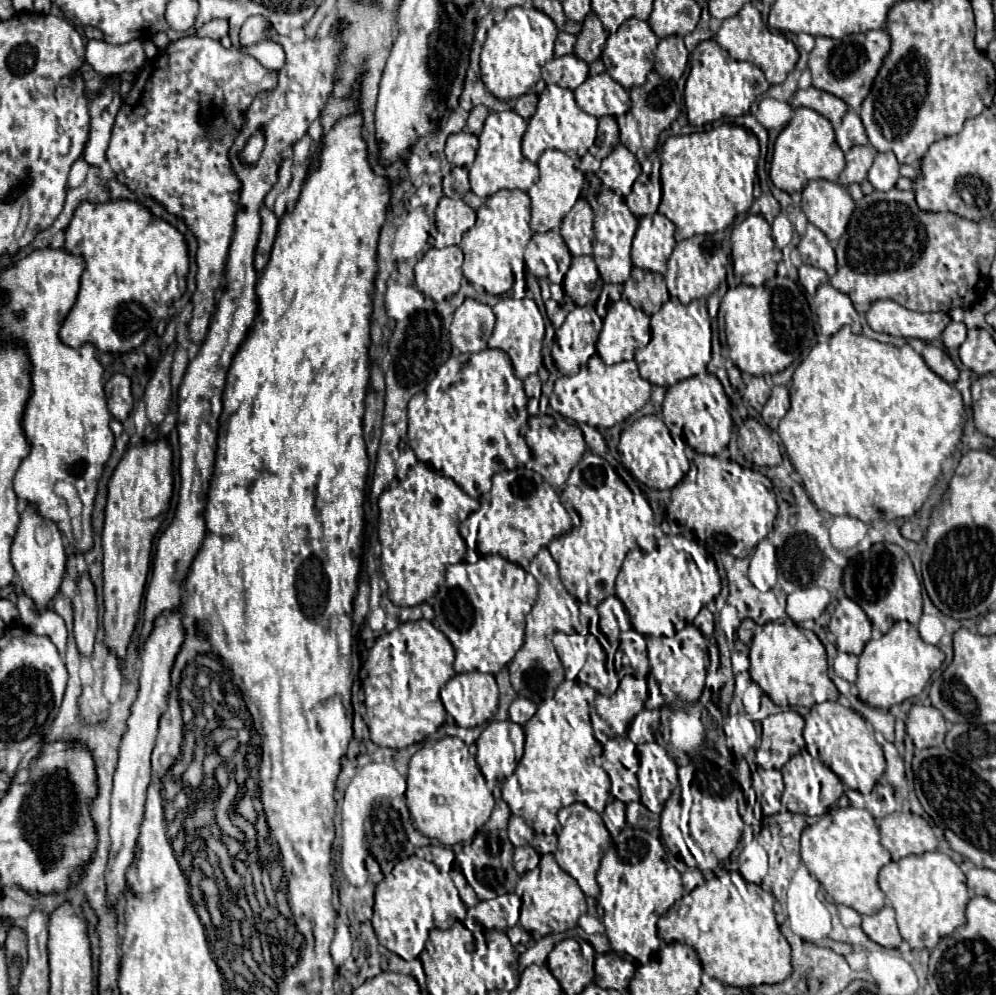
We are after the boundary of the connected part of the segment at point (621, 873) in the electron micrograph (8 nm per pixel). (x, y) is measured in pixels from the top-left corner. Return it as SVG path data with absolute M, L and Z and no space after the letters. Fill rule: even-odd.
M625 828L603 856L597 872L597 882L601 886L597 913L605 924L605 934L611 942L611 948L617 954L625 952L633 956L639 964L647 964L659 950L659 916L683 896L681 874L667 863L665 854L661 840L651 832Z

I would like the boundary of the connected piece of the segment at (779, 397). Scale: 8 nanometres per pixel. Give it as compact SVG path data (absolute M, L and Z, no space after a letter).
M773 386L773 394L761 410L763 422L771 430L777 430L777 424L787 414L787 410L789 410L789 390L785 386Z

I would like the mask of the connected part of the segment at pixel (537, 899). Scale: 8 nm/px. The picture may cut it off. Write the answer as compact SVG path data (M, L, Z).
M554 853L541 856L539 868L541 868L541 878L539 878L539 888L531 894L531 906L521 910L521 920L519 924L531 932L531 934L539 934L539 936L547 936L547 934L555 934L555 932L565 932L569 928L577 926L579 916L583 916L587 912L587 904L585 904L585 894L581 892L579 884L559 868L557 860L553 858Z

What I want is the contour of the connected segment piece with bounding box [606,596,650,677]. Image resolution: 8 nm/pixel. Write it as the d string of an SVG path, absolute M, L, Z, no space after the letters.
M609 596L607 598L615 598L615 602L611 604L611 610L617 618L617 624L619 624L619 644L617 649L613 650L611 646L607 653L606 659L606 670L609 677L614 677L614 673L618 673L623 667L629 666L633 667L635 675L648 675L649 673L649 660L647 655L647 642L644 635L639 634L631 625L629 616L623 603L616 596Z

